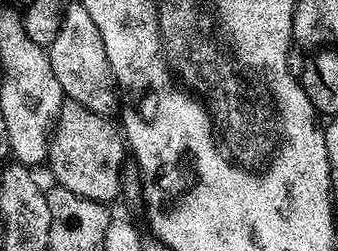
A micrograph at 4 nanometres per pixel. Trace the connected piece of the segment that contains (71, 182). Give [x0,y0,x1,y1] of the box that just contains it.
[46,101,125,203]

